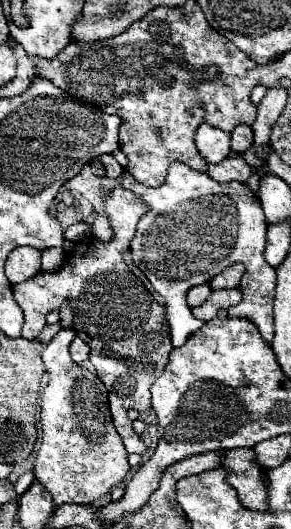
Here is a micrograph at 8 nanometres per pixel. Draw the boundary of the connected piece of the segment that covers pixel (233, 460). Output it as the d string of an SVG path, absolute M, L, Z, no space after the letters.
M228 450L222 466L232 472L228 482L236 488L242 506L250 510L266 510L266 486L262 482L262 466L256 462L254 450Z

